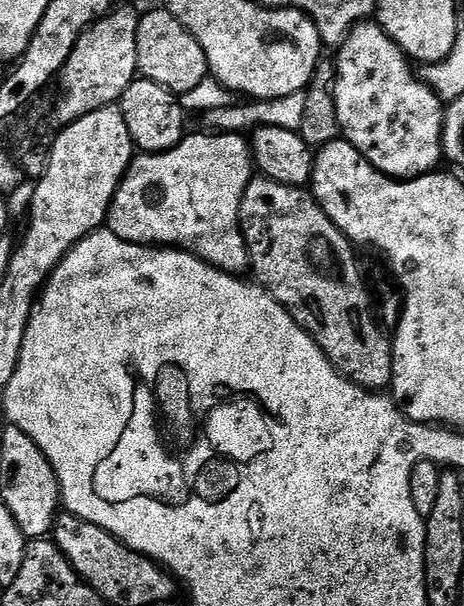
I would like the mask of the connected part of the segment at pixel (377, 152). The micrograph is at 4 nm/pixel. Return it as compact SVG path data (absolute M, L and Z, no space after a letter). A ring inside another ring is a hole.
M375 21L357 23L335 52L334 62L336 64L336 83L332 87L332 92L334 93L334 101L338 109L340 129L347 143L354 145L354 149L358 149L358 153L362 153L362 157L366 157L366 161L370 161L370 165L374 165L381 173L390 175L394 179L407 181L416 178L417 175L435 172L439 168L436 166L442 163L442 132L444 129L445 104L441 103L438 96L422 82L408 56L402 53L402 49L398 49L398 45L394 45L394 41L390 41L390 37L383 31L380 24Z

